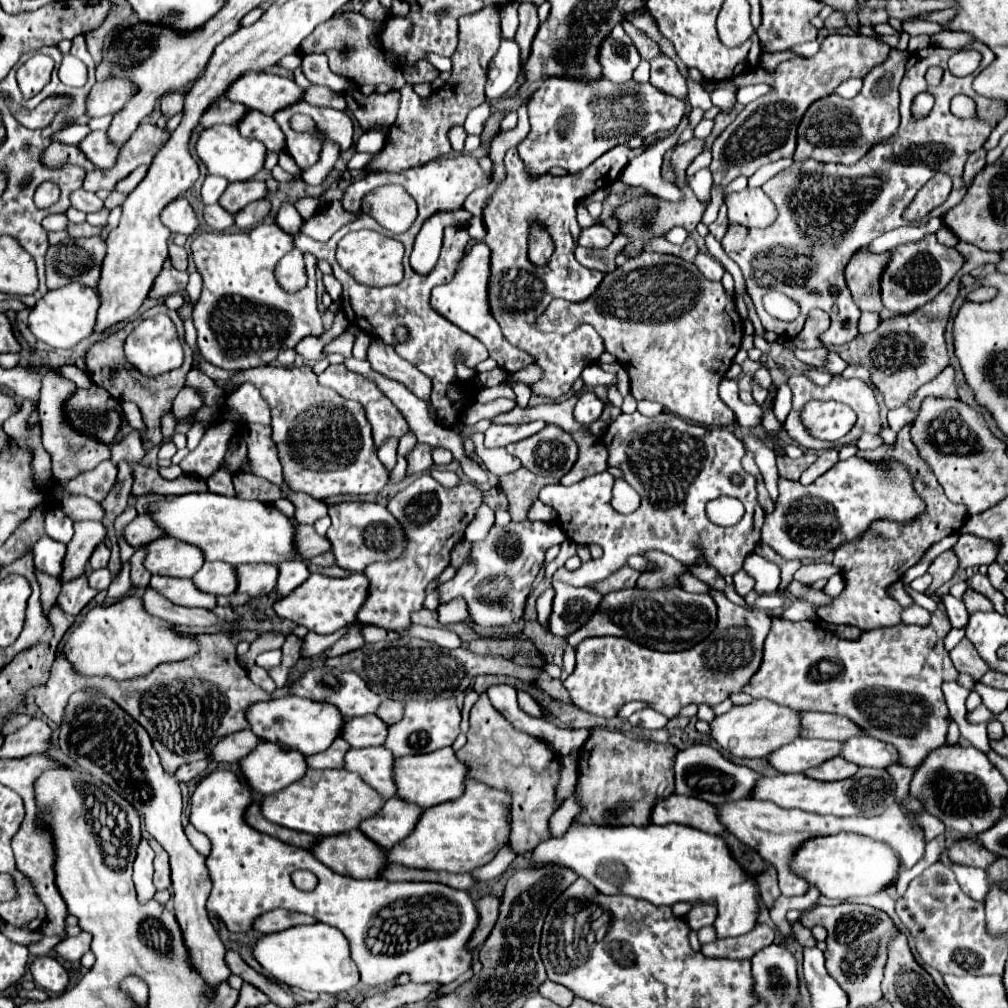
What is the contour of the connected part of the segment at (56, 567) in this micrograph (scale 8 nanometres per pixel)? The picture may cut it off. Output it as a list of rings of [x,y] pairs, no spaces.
[[[42,537],[34,543],[34,567],[46,575],[58,577],[62,571],[62,559],[66,553],[66,545],[52,541],[50,537]]]

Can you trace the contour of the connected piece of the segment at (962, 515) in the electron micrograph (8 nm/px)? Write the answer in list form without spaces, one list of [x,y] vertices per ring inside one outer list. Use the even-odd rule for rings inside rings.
[[[912,423],[900,429],[894,443],[884,443],[872,451],[858,451],[856,457],[860,459],[866,457],[872,463],[884,461],[884,459],[896,459],[904,463],[912,473],[912,481],[914,481],[912,485],[916,489],[916,495],[924,501],[926,507],[920,515],[916,515],[908,523],[878,519],[856,541],[842,543],[834,549],[834,565],[840,569],[846,581],[846,587],[830,605],[818,609],[818,617],[830,625],[852,625],[858,629],[876,629],[884,625],[896,625],[896,621],[900,621],[902,607],[888,597],[886,593],[888,585],[898,581],[904,575],[904,569],[916,565],[934,543],[952,535],[954,531],[960,531],[960,527],[968,519],[966,505],[952,503],[940,489],[936,477],[932,477],[932,471],[924,465],[924,461],[920,461],[916,447],[910,441],[910,427]]]

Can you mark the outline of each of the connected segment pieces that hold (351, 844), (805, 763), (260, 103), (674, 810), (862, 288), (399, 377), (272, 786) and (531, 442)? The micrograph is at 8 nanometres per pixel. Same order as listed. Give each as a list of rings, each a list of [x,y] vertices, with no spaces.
[[[358,829],[318,837],[308,851],[332,871],[356,879],[376,879],[380,865],[386,863],[386,851],[364,837]]]
[[[794,739],[788,745],[772,751],[766,761],[780,773],[802,773],[804,769],[816,767],[822,761],[836,757],[840,749],[838,741],[822,741],[822,739]]]
[[[246,71],[226,89],[224,95],[248,109],[274,115],[276,111],[300,101],[300,93],[302,89],[292,79],[268,71]]]
[[[672,793],[668,799],[658,801],[652,807],[650,821],[656,825],[666,825],[666,823],[690,825],[694,829],[700,829],[704,833],[714,833],[714,835],[724,831],[724,827],[716,817],[714,805],[704,803],[696,797],[676,795],[676,793]]]
[[[860,249],[846,267],[846,285],[852,293],[858,309],[864,311],[882,311],[882,301],[878,293],[880,269],[884,269],[884,261],[888,261],[888,253],[870,255],[866,249]]]
[[[372,339],[370,347],[368,347],[368,361],[374,371],[406,385],[414,395],[430,401],[432,381],[428,381],[428,377],[424,373],[420,373],[416,367],[408,365],[408,361],[400,359],[396,355],[394,347],[386,347],[380,339]]]
[[[258,743],[238,761],[238,769],[252,791],[260,795],[276,793],[306,773],[304,755],[276,743]]]
[[[548,425],[536,437],[512,443],[506,449],[522,461],[522,467],[552,479],[562,479],[578,459],[576,441],[558,425]]]

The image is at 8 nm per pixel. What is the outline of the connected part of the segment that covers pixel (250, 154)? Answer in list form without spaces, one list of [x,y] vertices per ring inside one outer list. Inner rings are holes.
[[[214,125],[200,133],[196,141],[196,155],[206,165],[210,175],[220,175],[224,179],[232,181],[246,181],[252,179],[264,165],[264,145],[254,139],[246,139],[238,133],[234,125]]]

